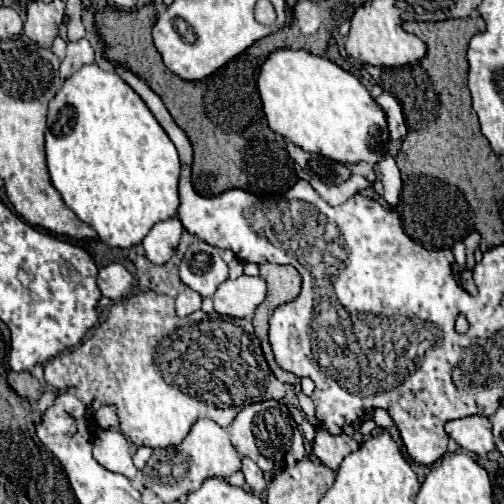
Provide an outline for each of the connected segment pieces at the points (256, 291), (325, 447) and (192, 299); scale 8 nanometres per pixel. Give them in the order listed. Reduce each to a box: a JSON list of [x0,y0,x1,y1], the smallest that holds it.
[[214,276,266,320],[310,428,358,470],[176,288,202,318]]

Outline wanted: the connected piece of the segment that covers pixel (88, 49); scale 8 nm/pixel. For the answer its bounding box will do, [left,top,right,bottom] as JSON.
[60,38,94,80]

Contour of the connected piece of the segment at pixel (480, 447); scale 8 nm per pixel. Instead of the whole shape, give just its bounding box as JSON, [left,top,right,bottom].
[446,416,496,456]

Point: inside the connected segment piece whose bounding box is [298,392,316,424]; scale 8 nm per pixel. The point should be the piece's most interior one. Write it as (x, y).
(306, 404)

